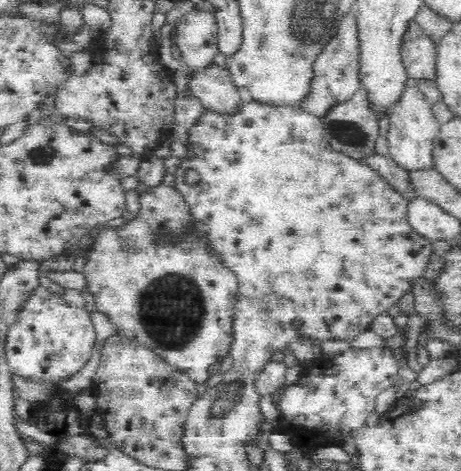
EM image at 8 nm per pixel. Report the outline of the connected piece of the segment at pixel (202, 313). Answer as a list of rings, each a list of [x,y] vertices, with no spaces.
[[[161,183],[159,186],[151,187],[149,192],[139,195],[139,201],[141,210],[137,214],[137,218],[133,218],[122,228],[99,229],[92,235],[93,242],[91,243],[91,250],[87,251],[88,256],[84,264],[85,271],[83,274],[87,280],[89,291],[93,294],[98,312],[105,313],[111,319],[111,322],[117,327],[117,334],[147,346],[170,365],[177,367],[182,373],[188,374],[193,381],[203,384],[209,378],[209,366],[221,362],[224,357],[230,354],[230,347],[233,344],[231,323],[237,294],[237,278],[230,268],[223,263],[219,252],[212,248],[212,243],[206,238],[206,235],[198,233],[191,208],[176,187]]]

